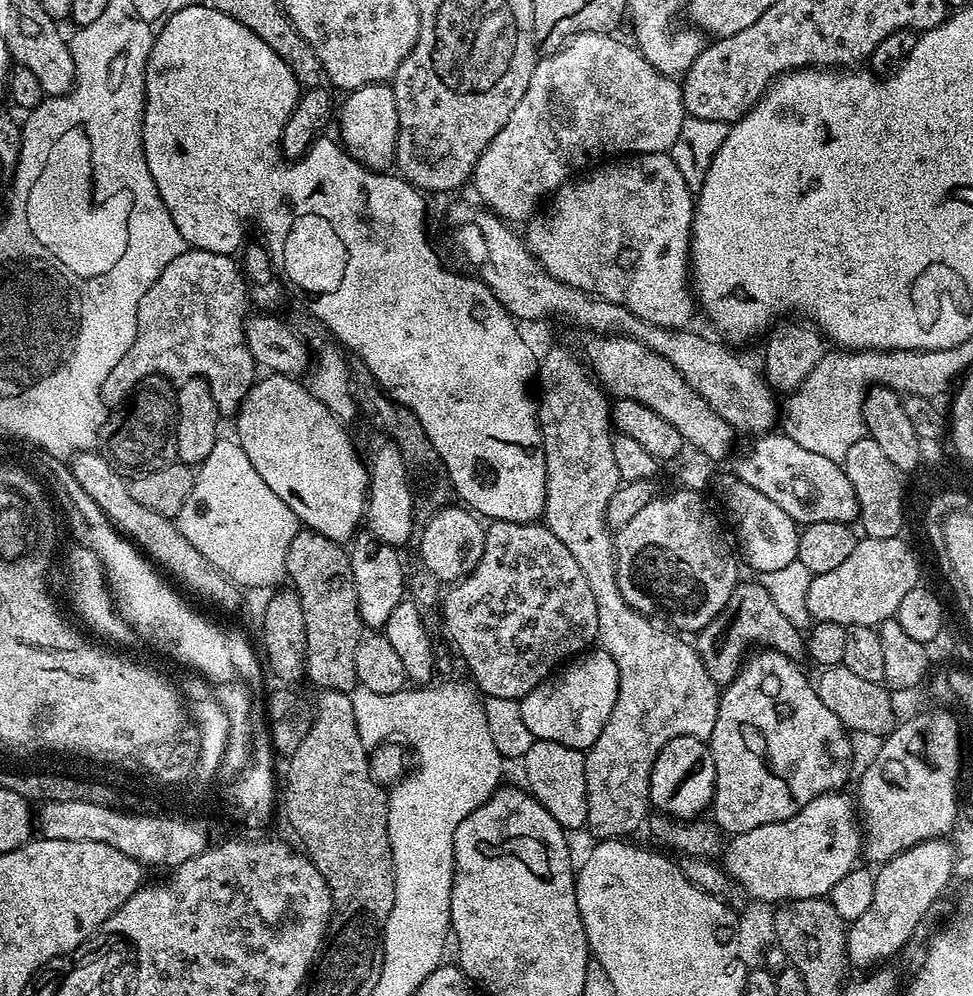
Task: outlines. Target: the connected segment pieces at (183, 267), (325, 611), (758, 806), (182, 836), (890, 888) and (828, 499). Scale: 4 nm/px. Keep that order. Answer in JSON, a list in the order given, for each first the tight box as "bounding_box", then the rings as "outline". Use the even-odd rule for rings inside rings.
[{"bounding_box":[100,248,258,414],"outline":[[[192,248],[178,254],[158,274],[154,286],[138,302],[136,333],[130,350],[102,382],[100,397],[105,409],[123,405],[138,385],[147,381],[147,376],[160,376],[156,378],[168,382],[197,376],[210,386],[221,414],[240,411],[240,403],[258,379],[258,366],[246,347],[244,333],[244,321],[250,312],[248,285],[244,283],[241,265],[234,261],[232,256]]]},{"bounding_box":[284,532,362,693],"outline":[[[297,532],[286,554],[284,571],[292,579],[291,587],[302,602],[306,622],[307,667],[324,668],[324,688],[351,693],[357,687],[354,654],[362,639],[362,625],[358,614],[358,590],[354,586],[352,557],[337,541],[317,532]]]},{"bounding_box":[710,650,853,834],"outline":[[[771,650],[757,653],[745,659],[744,667],[721,691],[718,718],[710,737],[716,771],[716,793],[712,795],[710,816],[724,834],[754,830],[754,826],[794,818],[794,814],[814,802],[814,798],[843,789],[852,772],[853,737],[822,703],[822,698],[818,698],[810,676],[808,680],[791,656]]]},{"bounding_box":[34,801,207,868],"outline":[[[43,801],[34,816],[39,835],[46,840],[58,842],[102,842],[122,850],[142,866],[177,868],[182,862],[207,850],[204,843],[206,830],[195,820],[173,814],[137,814],[121,807],[98,806],[98,802],[50,802]]]},{"bounding_box":[848,838,957,970],"outline":[[[941,838],[939,840],[927,840],[926,842],[922,842],[921,844],[915,844],[914,846],[910,846],[910,850],[906,850],[902,854],[898,854],[894,858],[890,860],[885,860],[883,864],[879,865],[878,871],[875,873],[876,877],[876,885],[874,886],[874,898],[870,901],[870,906],[866,910],[866,914],[862,914],[862,918],[858,918],[857,920],[851,921],[850,927],[848,928],[848,963],[849,965],[855,966],[856,964],[860,968],[860,970],[872,970],[877,966],[883,965],[885,962],[888,962],[888,959],[891,956],[896,956],[900,951],[903,950],[904,947],[907,946],[908,943],[912,940],[912,935],[916,932],[916,927],[919,926],[920,923],[924,920],[924,915],[927,914],[928,910],[931,908],[932,903],[935,902],[936,899],[939,898],[940,895],[944,892],[944,887],[947,886],[948,883],[954,880],[953,872],[955,870],[955,864],[957,860],[957,851],[955,847],[947,839]]]},{"bounding_box":[734,434,860,526],"outline":[[[760,434],[736,460],[734,475],[746,486],[754,486],[766,498],[772,499],[777,506],[782,506],[790,518],[794,518],[797,525],[803,526],[814,522],[840,522],[851,525],[860,515],[858,498],[854,498],[854,486],[850,486],[850,478],[846,478],[843,467],[830,458],[822,458],[822,454],[814,454],[814,450],[806,450],[806,446],[798,446],[794,438],[783,434]]]}]

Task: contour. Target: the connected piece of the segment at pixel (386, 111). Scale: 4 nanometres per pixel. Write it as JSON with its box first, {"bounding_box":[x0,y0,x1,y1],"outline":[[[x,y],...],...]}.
{"bounding_box":[339,83,398,170],"outline":[[[391,83],[371,84],[347,93],[340,108],[339,143],[365,168],[388,170],[396,158],[396,139],[398,138],[398,102],[394,102]]]}

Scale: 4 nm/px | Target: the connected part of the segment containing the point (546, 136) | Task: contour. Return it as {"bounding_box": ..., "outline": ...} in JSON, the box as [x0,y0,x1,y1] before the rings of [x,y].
{"bounding_box":[471,32,686,221],"outline":[[[607,32],[573,36],[570,41],[572,72],[537,70],[506,126],[494,134],[490,146],[486,146],[478,158],[476,169],[472,171],[471,187],[476,187],[477,194],[485,200],[483,203],[501,220],[527,221],[541,207],[543,196],[544,199],[551,197],[561,184],[573,179],[577,170],[587,169],[605,158],[623,158],[642,152],[671,153],[686,115],[681,81],[662,75],[646,62],[639,48],[631,43],[623,44],[614,37]]]}

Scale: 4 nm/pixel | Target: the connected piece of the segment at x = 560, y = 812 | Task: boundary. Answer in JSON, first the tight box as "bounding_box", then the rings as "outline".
{"bounding_box":[524,739,588,830],"outline":[[[533,739],[524,752],[524,776],[528,779],[526,788],[565,830],[583,829],[588,822],[586,802],[585,753],[578,748],[562,746],[562,742]]]}

